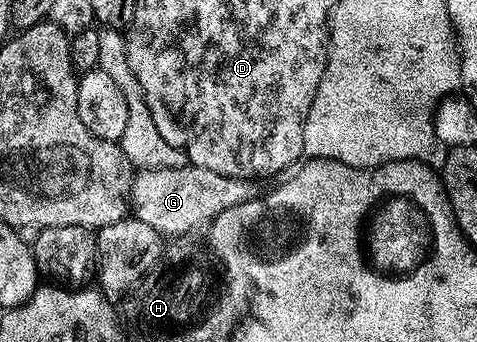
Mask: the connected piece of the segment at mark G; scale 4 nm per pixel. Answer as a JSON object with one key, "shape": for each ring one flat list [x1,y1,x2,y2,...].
{"shape":[[184,165,176,168,160,168,159,170,139,169,130,179,128,191,128,206,133,217,144,220,144,224,152,224,156,232,163,236,189,235,189,230,201,231,207,224,213,222,220,212,238,206,239,203,255,197,255,183,244,178,224,178,206,168]]}

